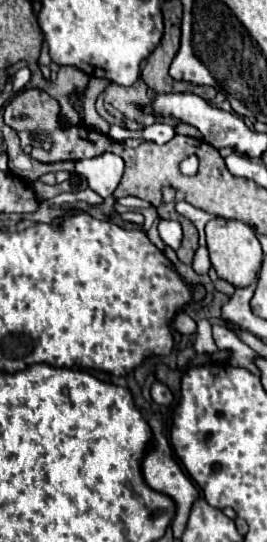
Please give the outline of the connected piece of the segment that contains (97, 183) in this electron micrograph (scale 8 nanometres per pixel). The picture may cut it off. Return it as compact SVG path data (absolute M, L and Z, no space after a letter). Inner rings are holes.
M105 152L91 160L75 162L75 174L85 176L89 182L89 188L97 192L101 198L109 198L113 194L124 169L123 158L111 152Z

